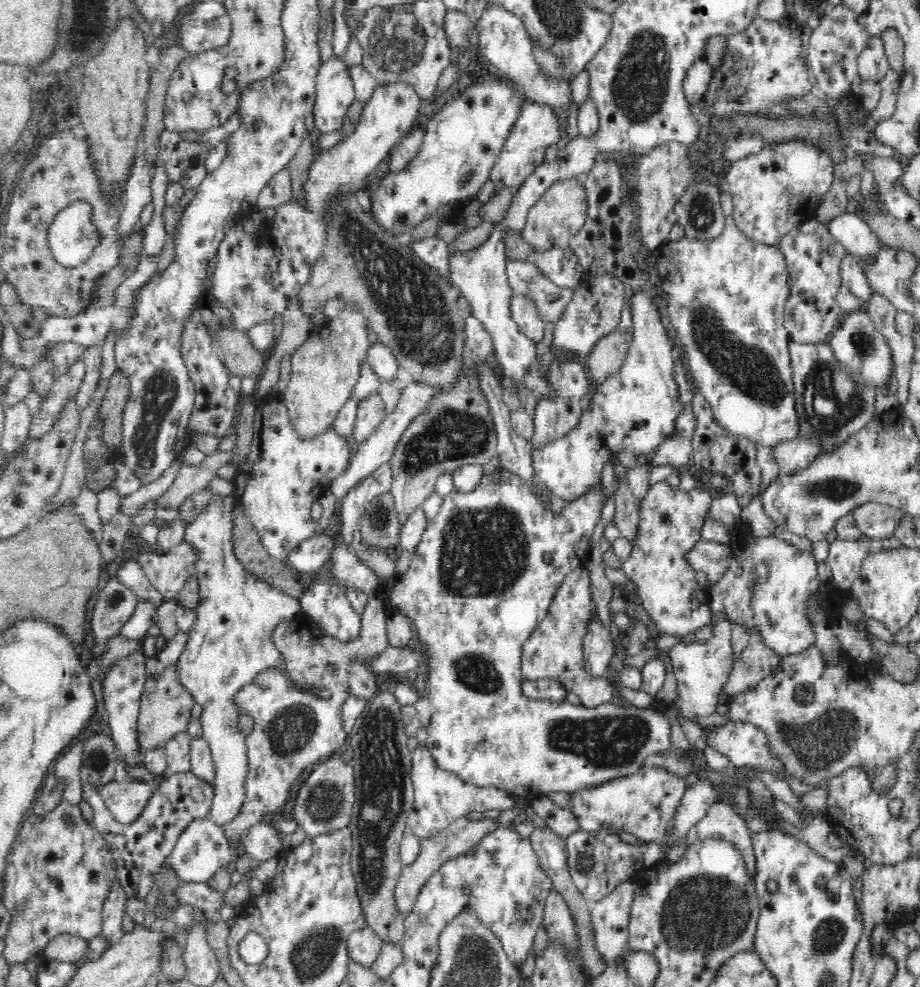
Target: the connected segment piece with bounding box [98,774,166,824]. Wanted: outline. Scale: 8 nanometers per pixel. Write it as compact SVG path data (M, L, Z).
M166 774L149 781L126 778L121 782L110 781L98 788L106 808L120 824L132 824L141 818Z

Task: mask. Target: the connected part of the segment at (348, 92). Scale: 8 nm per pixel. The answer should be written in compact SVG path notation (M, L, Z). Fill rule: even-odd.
M333 52L333 55L321 64L315 88L316 95L311 112L314 115L314 127L318 129L318 134L321 132L322 135L332 133L345 135L345 118L350 105L356 100L356 94L349 66L343 60L342 55Z

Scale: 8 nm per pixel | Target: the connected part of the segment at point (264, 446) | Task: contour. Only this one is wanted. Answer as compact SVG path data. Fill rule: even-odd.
M274 392L259 401L253 419L250 451L232 478L232 494L238 499L238 504L240 502L242 505L244 514L261 536L267 551L277 560L286 561L297 544L317 532L317 525L310 517L310 508L313 502L330 489L331 482L349 468L351 454L346 439L347 436L338 433L334 426L316 437L302 437L294 425L293 418L290 417L282 394Z

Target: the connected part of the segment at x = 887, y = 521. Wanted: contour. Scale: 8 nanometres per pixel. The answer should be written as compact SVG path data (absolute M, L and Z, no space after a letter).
M873 501L856 505L848 512L850 518L854 519L858 532L870 539L878 540L892 537L894 526L896 526L901 513L898 509Z

